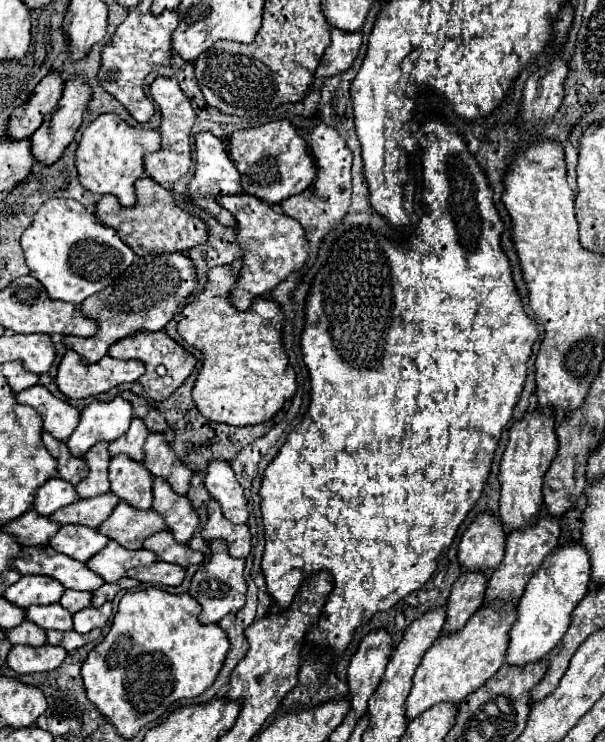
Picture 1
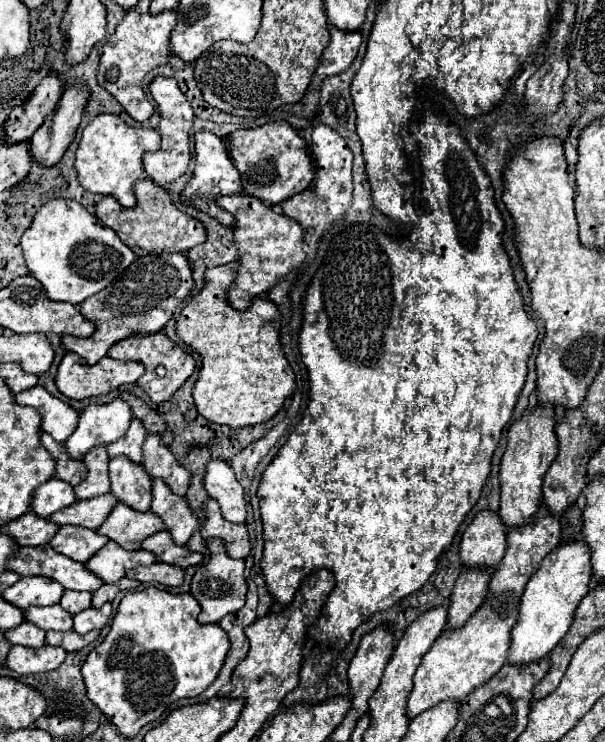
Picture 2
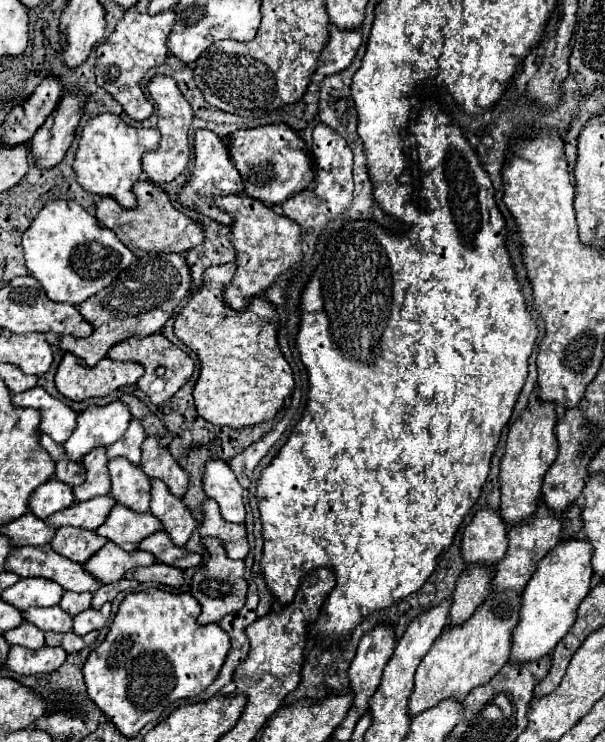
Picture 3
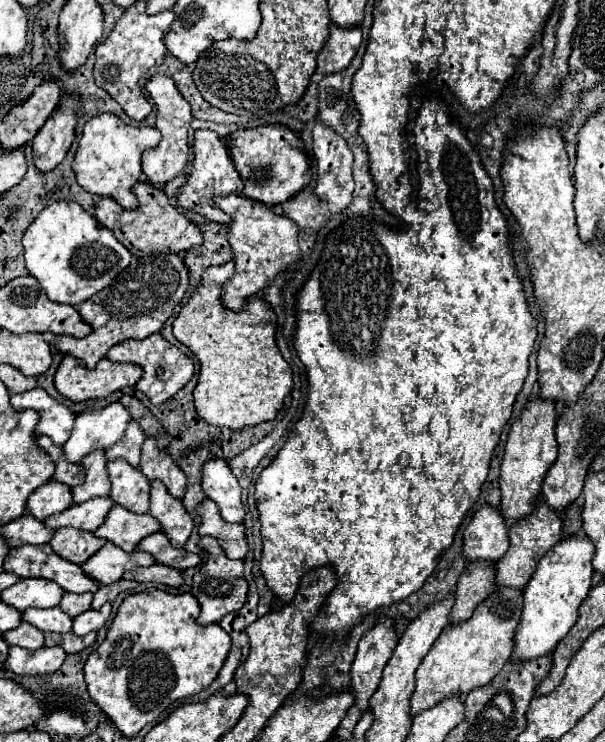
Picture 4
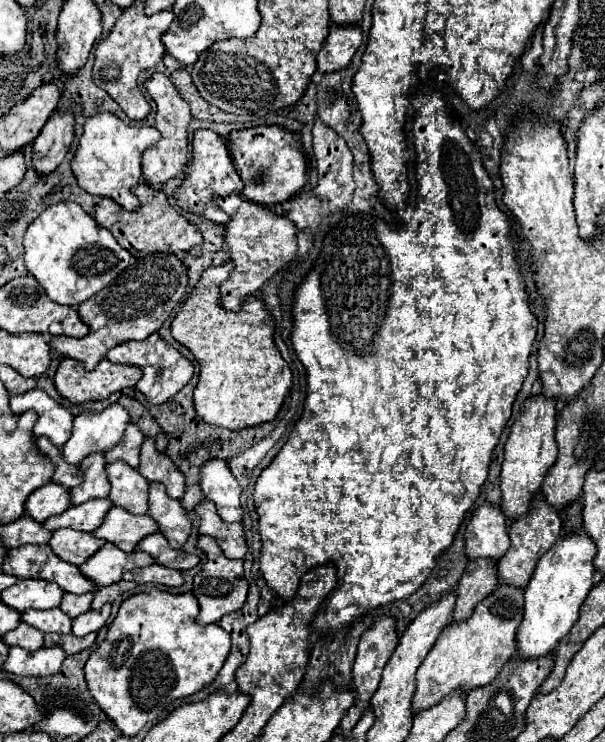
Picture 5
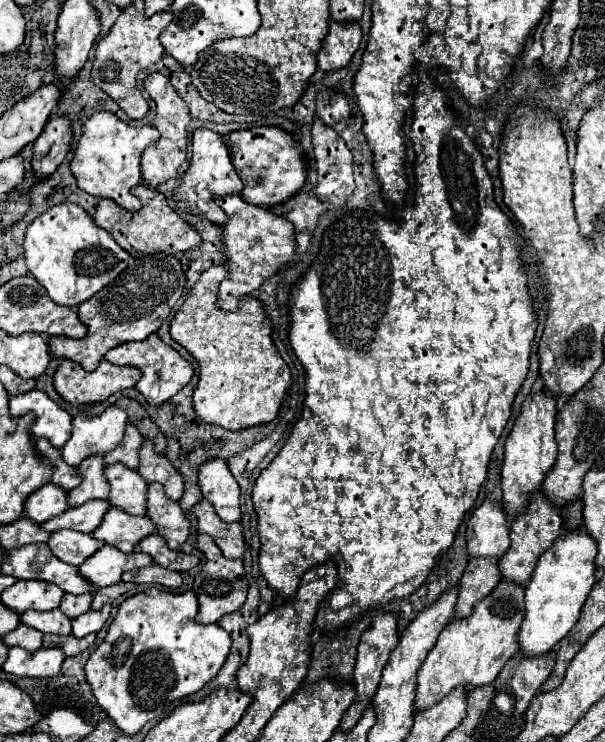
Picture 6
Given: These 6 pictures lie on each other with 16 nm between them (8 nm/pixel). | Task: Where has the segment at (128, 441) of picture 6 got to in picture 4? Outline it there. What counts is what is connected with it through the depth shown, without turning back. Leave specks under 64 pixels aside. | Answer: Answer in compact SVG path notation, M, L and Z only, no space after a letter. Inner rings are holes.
M132 420L128 424L128 430L124 434L122 440L118 440L112 448L108 448L106 458L108 460L116 460L116 458L124 458L128 460L132 466L138 466L140 462L140 444L144 442L144 430L140 428L140 424L136 424L136 420Z

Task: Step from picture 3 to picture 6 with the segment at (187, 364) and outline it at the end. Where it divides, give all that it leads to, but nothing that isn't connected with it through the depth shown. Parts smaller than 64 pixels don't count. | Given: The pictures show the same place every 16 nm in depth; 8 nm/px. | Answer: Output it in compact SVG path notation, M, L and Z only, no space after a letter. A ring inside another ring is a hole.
M158 334L148 336L148 340L142 340L142 342L124 342L124 344L120 344L120 348L112 348L112 352L108 352L106 360L112 364L120 364L120 366L124 366L124 364L132 366L134 364L136 368L140 368L142 378L138 380L136 390L142 392L144 398L154 406L166 402L176 392L180 392L190 382L190 378L194 374L192 364L186 358L182 358L172 346L164 344Z

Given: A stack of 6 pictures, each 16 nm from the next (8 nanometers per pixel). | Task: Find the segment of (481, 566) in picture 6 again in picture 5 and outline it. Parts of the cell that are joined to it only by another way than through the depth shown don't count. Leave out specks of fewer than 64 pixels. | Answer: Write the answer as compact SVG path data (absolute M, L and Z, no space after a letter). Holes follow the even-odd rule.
M494 560L468 562L456 586L456 604L452 610L452 620L460 622L470 618L476 604L484 600L494 588L496 588L496 562Z

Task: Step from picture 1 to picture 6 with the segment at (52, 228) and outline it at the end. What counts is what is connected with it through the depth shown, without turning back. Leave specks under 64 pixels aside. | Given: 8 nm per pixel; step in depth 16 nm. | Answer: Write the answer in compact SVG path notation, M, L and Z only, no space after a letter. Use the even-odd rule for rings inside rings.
M62 202L50 206L26 230L26 266L46 288L50 300L62 306L78 306L108 286L130 262L130 254L112 240L110 232L96 226L78 204Z

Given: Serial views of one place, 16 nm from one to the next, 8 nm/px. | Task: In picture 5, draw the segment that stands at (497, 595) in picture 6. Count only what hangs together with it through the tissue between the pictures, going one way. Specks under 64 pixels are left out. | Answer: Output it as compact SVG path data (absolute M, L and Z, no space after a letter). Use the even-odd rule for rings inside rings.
M498 586L488 598L484 598L474 608L474 614L468 620L448 624L416 672L412 714L432 708L442 698L450 696L456 690L468 694L472 688L492 682L500 668L512 658L512 648L516 648L514 636L520 624L522 608L524 608L522 590L512 586Z

